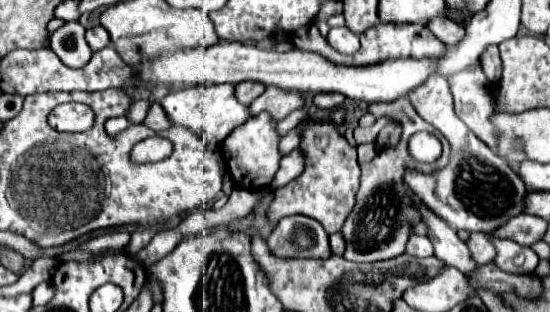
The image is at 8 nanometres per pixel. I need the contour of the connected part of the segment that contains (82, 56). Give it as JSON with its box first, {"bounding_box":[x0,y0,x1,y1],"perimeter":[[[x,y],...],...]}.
{"bounding_box":[50,22,92,68],"perimeter":[[[66,22],[60,26],[50,36],[50,48],[70,68],[84,66],[92,56],[92,50],[84,40],[84,26],[80,22]]]}

